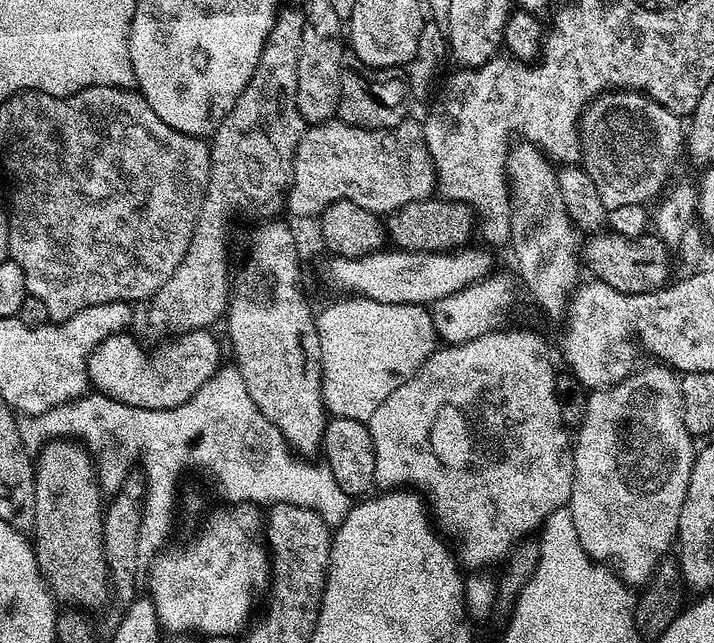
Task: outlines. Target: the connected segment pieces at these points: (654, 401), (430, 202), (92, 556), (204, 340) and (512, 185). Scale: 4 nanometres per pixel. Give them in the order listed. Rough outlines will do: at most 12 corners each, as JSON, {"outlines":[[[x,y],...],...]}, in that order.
{"outlines":[[[680,376],[591,393],[566,507],[629,586],[677,543]],[[429,198],[387,213],[401,252],[450,252],[474,236],[460,200]],[[92,454],[35,457],[34,547],[63,598],[110,593]],[[207,328],[152,360],[127,331],[88,355],[99,395],[135,408],[190,402],[222,366]],[[537,145],[508,153],[510,249],[552,318],[582,273],[557,169]]]}

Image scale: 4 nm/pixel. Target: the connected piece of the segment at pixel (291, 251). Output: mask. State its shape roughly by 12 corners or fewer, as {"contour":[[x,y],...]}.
{"contour":[[283,219],[248,236],[226,323],[254,406],[321,451],[317,313]]}

